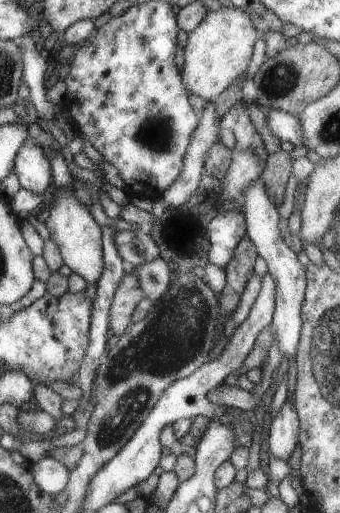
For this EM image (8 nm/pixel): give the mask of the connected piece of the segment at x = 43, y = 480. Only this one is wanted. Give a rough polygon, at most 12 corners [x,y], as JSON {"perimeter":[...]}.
{"perimeter":[[51,457],[31,464],[31,478],[49,496],[64,490],[69,471]]}

